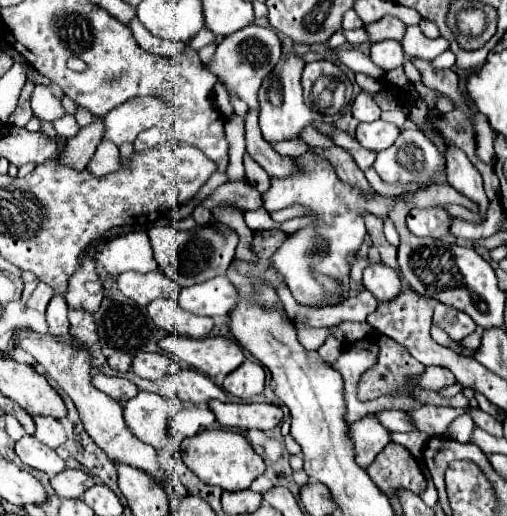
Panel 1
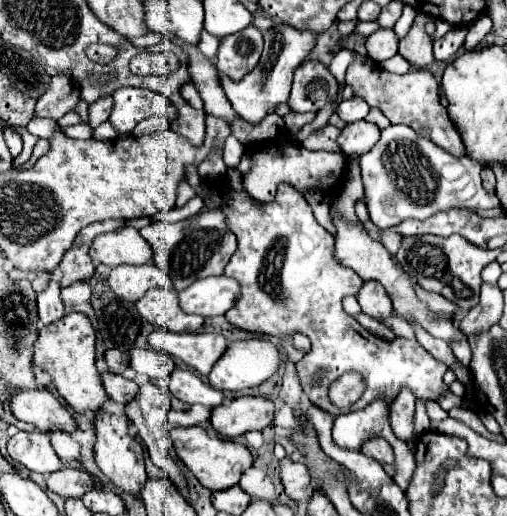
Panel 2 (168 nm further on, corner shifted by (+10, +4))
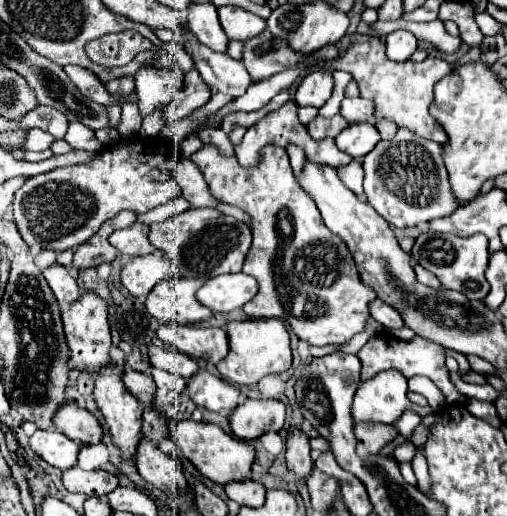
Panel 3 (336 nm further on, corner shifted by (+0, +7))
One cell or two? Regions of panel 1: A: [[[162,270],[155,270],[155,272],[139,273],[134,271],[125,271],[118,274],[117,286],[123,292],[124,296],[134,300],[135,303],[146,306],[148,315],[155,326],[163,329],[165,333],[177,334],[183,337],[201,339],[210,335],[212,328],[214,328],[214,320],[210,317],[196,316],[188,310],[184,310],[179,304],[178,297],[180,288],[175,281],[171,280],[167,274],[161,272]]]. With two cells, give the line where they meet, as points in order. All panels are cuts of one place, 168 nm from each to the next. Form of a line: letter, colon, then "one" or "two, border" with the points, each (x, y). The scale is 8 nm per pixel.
A: two, border (177, 299), (156, 297), (147, 306)

